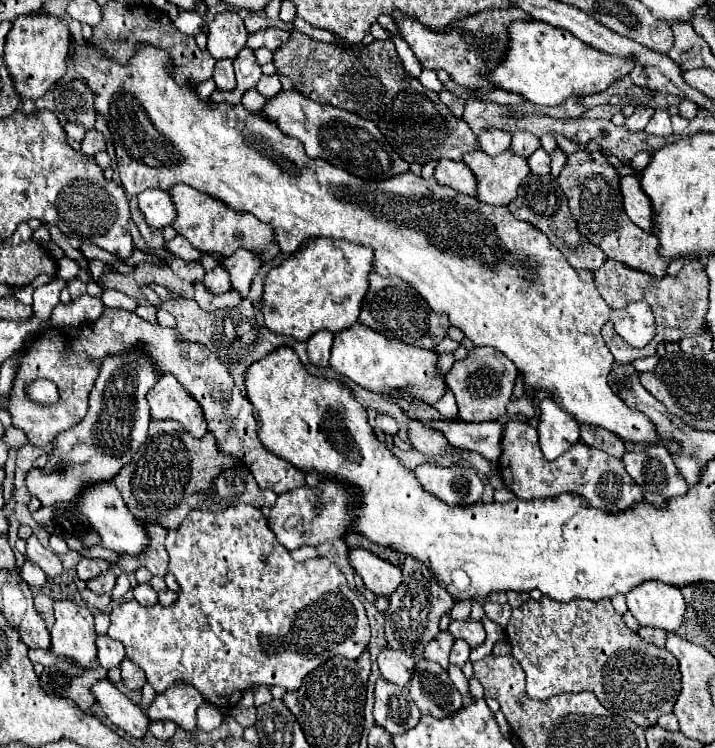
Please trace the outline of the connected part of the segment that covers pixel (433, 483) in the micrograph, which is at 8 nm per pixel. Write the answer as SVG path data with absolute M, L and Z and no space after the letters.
M422 464L414 472L422 488L432 496L442 498L448 506L474 506L482 498L484 484L476 474L476 468L440 468Z

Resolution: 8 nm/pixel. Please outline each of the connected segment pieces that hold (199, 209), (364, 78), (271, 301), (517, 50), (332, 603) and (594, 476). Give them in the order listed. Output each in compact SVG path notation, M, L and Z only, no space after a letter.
M178 184L170 190L172 200L176 204L178 210L178 218L172 222L174 230L184 236L196 250L204 250L204 252L220 252L224 256L234 254L240 248L252 250L252 252L260 252L264 254L262 260L268 262L272 260L278 252L280 246L274 240L274 230L270 224L260 222L254 214L248 212L236 212L230 206L226 206L224 202L198 192L186 184Z
M292 32L286 46L280 46L280 50L274 50L274 66L280 74L288 76L296 90L300 90L304 96L312 98L314 102L332 104L338 108L344 108L348 112L354 112L358 116L364 116L372 120L380 132L386 136L386 140L394 146L394 150L406 160L406 162L430 162L430 160L462 160L466 152L476 150L476 136L468 128L464 120L458 118L458 124L448 124L448 108L438 98L438 92L432 92L420 84L418 78L410 76L404 70L404 64L396 52L396 46L392 40L374 40L370 46L356 48L344 48L334 42L326 44L320 40L314 40L302 32Z
M312 238L312 242L306 242L304 248L300 248L296 254L290 254L280 266L268 272L262 294L264 322L276 334L294 336L296 340L308 340L316 330L324 328L340 332L358 322L360 306L368 294L368 274L372 274L372 250L344 240Z
M516 20L508 28L510 50L504 62L492 70L490 80L508 92L518 92L526 100L542 106L558 106L572 94L596 94L604 92L616 80L632 72L630 58L616 58L614 54L604 54L602 50L592 50L584 46L568 30L548 26L540 20Z
M240 504L234 508L222 510L222 512L200 512L200 510L190 512L184 518L184 522L180 524L180 528L168 530L166 552L170 556L168 572L172 572L176 576L178 586L180 586L176 602L172 606L162 606L160 602L156 606L140 606L140 602L136 602L136 600L122 602L120 606L112 608L112 614L110 614L112 622L108 628L108 636L114 640L120 640L124 644L126 656L146 672L146 678L154 686L156 692L164 692L172 682L182 680L182 682L196 686L196 690L204 696L206 702L210 702L218 708L234 708L240 702L242 694L252 686L282 686L286 690L298 690L304 676L310 674L312 670L316 670L316 666L324 664L328 658L334 658L334 656L344 656L348 660L356 660L370 642L370 624L368 624L364 604L360 602L360 596L356 594L356 590L348 588L346 576L328 558L310 558L306 562L292 560L288 550L284 550L284 546L280 546L280 542L276 542L276 536L272 534L272 530L268 526L268 520L254 506Z
M508 422L504 424L504 452L498 460L498 470L508 486L518 498L532 500L532 498L552 498L562 492L572 492L584 496L594 508L604 512L622 512L642 500L642 490L632 482L620 458L612 458L602 450L592 450L592 446L584 446L578 442L562 454L560 458L548 462L538 446L538 432L530 424L524 422Z

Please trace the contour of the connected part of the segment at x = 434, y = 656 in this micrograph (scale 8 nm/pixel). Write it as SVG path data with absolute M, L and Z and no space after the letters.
M440 634L436 638L432 638L432 642L428 642L426 650L424 650L424 658L438 662L444 670L448 668L448 660L446 660L446 640L444 636L440 638Z

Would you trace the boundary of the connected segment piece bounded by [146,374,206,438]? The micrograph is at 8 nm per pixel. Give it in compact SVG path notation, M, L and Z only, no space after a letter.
M172 374L160 376L146 398L152 418L178 420L194 438L206 434L206 422L200 404L184 390L184 386L180 386Z

